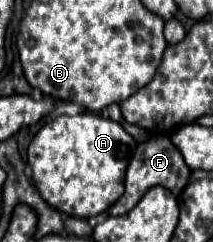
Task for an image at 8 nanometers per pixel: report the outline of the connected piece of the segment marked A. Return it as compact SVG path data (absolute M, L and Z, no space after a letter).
M79 113L79 115L59 115L53 121L45 123L29 145L27 161L33 169L33 183L39 195L51 207L71 217L87 219L105 213L123 195L125 169L133 157L133 151L135 141L119 123L95 113Z

